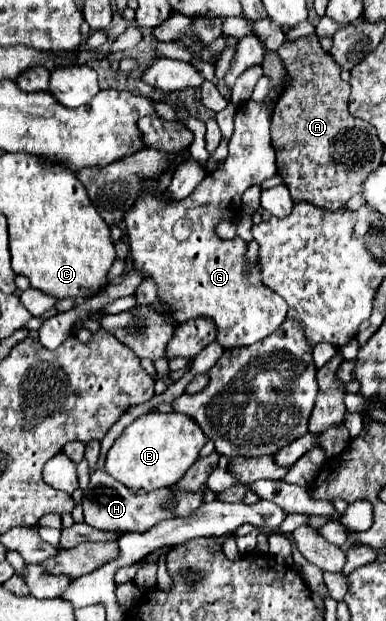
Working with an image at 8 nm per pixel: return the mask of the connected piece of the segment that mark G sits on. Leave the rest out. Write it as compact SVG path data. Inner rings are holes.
M289 76L279 80L277 96L269 104L249 100L237 108L227 160L219 164L215 172L207 174L193 194L185 200L173 200L167 198L165 192L161 194L157 178L145 178L141 180L143 192L123 218L135 268L157 282L159 298L171 306L177 322L209 316L217 324L217 342L223 348L251 346L273 334L287 318L283 298L263 284L259 262L247 272L247 242L241 238L221 240L215 234L215 226L239 214L241 196L249 186L261 184L275 174L275 150L269 138L269 124L273 108L289 82Z

